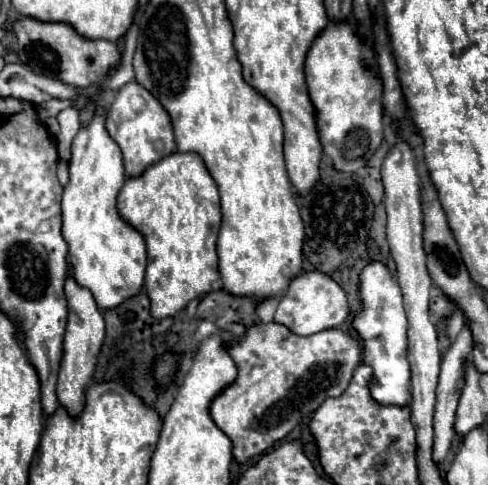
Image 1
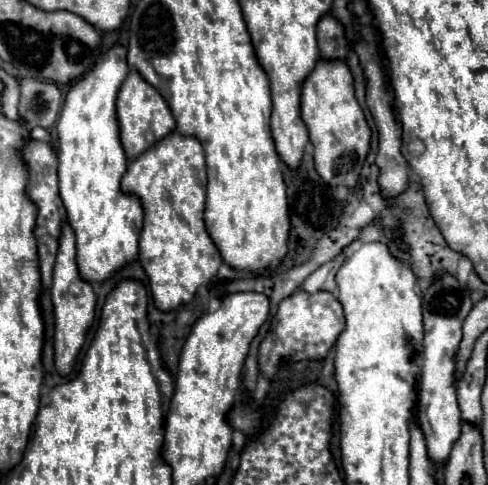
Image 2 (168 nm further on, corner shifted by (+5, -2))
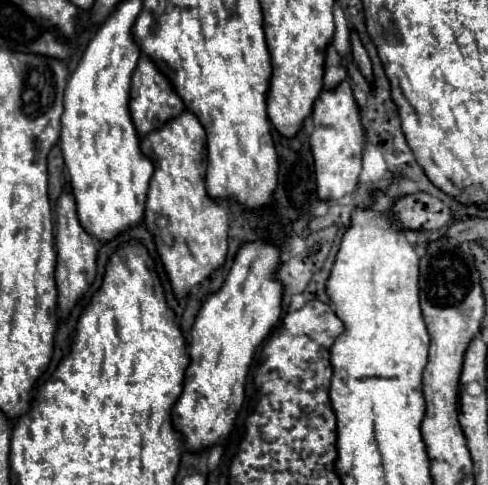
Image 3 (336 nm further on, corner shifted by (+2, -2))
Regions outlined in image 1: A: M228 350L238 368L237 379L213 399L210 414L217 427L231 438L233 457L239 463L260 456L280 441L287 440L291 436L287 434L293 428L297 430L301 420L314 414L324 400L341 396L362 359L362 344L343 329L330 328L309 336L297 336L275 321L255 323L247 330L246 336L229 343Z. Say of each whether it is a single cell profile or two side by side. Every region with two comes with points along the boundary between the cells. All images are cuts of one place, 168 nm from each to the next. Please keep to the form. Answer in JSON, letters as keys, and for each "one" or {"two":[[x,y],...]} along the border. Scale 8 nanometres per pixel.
{"A":"one"}

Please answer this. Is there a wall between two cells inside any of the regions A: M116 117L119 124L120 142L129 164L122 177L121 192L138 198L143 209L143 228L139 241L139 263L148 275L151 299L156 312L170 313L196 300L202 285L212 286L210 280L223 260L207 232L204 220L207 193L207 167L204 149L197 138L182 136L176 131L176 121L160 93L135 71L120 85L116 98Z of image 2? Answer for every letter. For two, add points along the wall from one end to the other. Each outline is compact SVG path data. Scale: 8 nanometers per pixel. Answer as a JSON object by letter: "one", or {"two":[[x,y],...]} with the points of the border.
{"A":{"two":[[175,131],[156,141],[129,161]]}}

